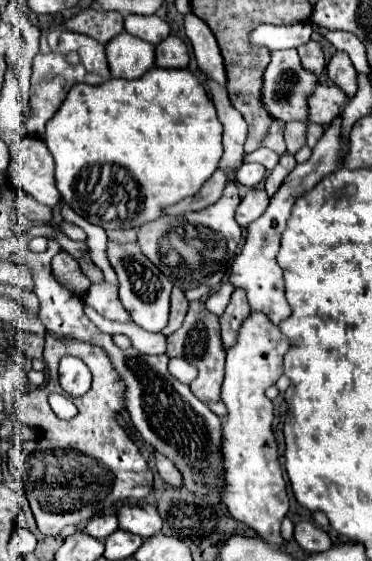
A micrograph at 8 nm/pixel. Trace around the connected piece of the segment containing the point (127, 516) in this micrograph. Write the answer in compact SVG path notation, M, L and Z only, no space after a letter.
M124 505L118 509L120 529L130 531L140 537L152 537L162 531L162 517L158 515L154 505Z

